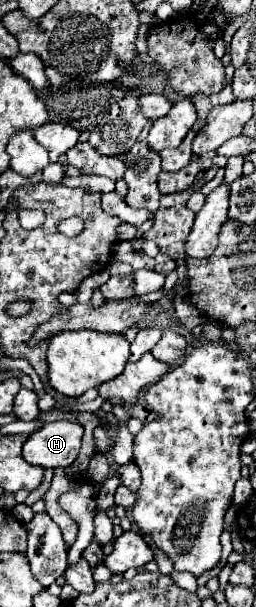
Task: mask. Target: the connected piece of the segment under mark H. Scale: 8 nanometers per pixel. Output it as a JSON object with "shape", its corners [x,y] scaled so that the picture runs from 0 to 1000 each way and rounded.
{"shape":[[[266,690],[180,697],[109,720],[86,750],[117,766],[164,766],[172,773],[266,769],[313,746],[320,713],[328,703]]]}

